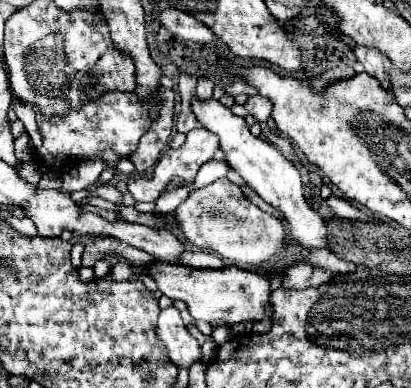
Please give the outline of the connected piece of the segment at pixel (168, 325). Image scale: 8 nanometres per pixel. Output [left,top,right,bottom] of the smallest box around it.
[157,307,201,367]

